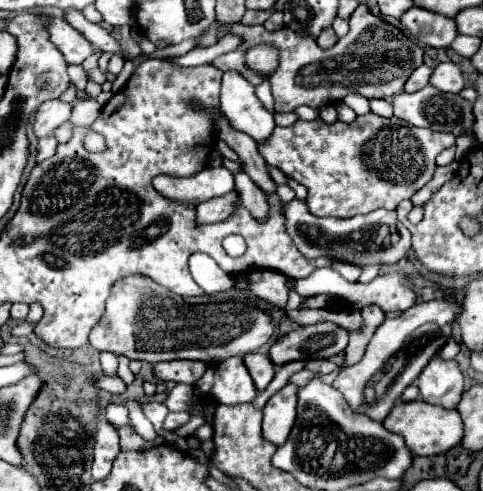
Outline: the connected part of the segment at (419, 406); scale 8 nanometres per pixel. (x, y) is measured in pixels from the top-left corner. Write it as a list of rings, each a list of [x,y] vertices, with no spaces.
[[[423,400],[395,404],[393,412],[383,420],[383,426],[389,428],[389,432],[393,434],[403,436],[413,456],[431,456],[431,454],[447,452],[449,448],[457,446],[463,436],[463,422],[457,410],[447,410]]]

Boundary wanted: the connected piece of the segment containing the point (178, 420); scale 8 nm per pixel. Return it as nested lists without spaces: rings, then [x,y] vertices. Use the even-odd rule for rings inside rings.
[[[169,412],[165,422],[163,422],[163,430],[177,430],[179,426],[189,422],[189,414],[187,412]]]

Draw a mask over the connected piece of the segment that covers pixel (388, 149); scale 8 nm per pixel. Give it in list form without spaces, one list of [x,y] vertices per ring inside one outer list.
[[[377,114],[357,116],[351,124],[333,122],[327,124],[321,118],[311,122],[297,120],[287,128],[275,128],[269,144],[263,144],[259,150],[269,166],[277,166],[289,178],[303,184],[313,192],[313,214],[315,216],[335,216],[335,218],[353,218],[359,214],[369,214],[373,210],[385,208],[395,210],[395,206],[411,198],[421,186],[425,186],[435,172],[435,156],[451,148],[455,136],[451,132],[435,132],[431,128],[413,128],[411,124],[401,124],[401,120],[381,118]]]

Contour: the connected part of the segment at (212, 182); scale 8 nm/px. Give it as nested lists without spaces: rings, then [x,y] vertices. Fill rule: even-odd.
[[[207,166],[199,174],[191,178],[171,178],[171,176],[155,176],[153,186],[167,198],[187,204],[201,204],[213,197],[223,196],[233,190],[235,176],[220,166]]]

